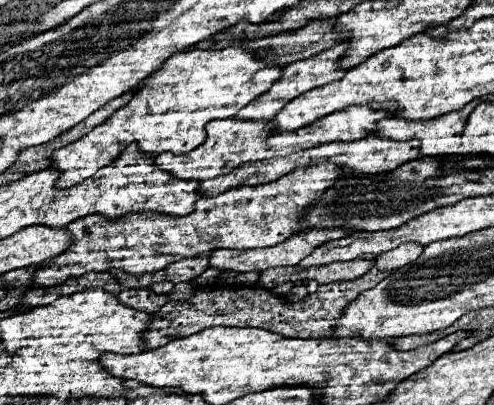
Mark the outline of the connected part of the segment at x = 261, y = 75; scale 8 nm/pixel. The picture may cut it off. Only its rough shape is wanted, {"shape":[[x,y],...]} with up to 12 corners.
{"shape":[[241,44],[185,50],[53,152],[59,188],[131,142],[185,154],[281,68]]}

